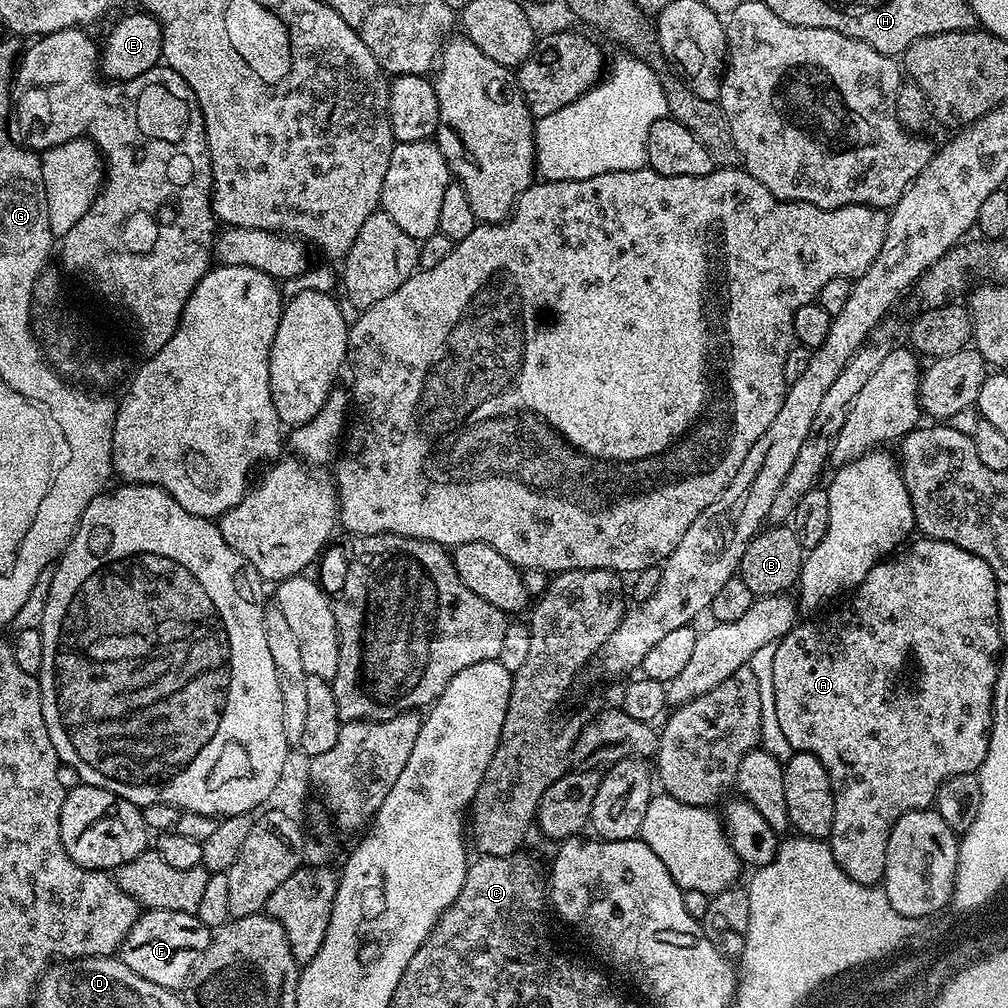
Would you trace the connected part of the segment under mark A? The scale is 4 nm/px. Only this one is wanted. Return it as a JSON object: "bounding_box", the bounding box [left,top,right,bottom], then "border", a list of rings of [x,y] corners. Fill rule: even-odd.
{"bounding_box":[774,538,1002,886],"border":[[[916,538],[899,554],[885,558],[873,566],[870,574],[866,574],[864,581],[851,593],[852,605],[849,608],[840,608],[833,616],[826,617],[824,625],[797,623],[796,627],[776,644],[774,706],[777,707],[779,725],[795,751],[814,754],[818,762],[826,766],[826,774],[830,778],[834,794],[834,826],[830,847],[840,869],[854,882],[876,886],[883,881],[886,842],[890,838],[894,822],[902,818],[902,814],[919,808],[932,808],[936,789],[941,784],[958,774],[980,771],[988,753],[992,733],[992,692],[996,689],[1002,659],[997,587],[995,574],[990,570],[990,566],[986,566],[986,562],[982,562],[982,558],[978,558],[978,554],[970,554],[970,550],[962,550],[962,546],[954,546],[950,542]]]}

